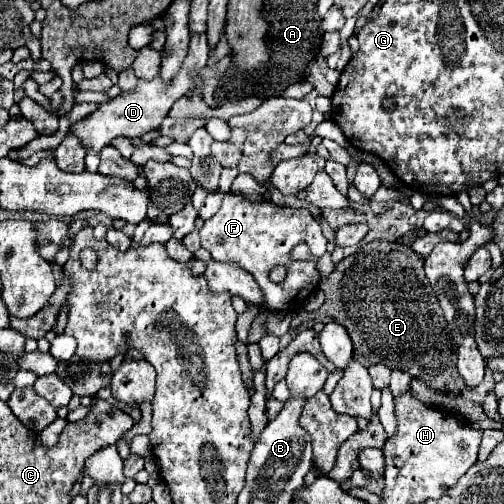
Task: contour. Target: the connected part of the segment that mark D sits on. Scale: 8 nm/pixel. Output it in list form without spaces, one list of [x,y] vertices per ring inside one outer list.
[[[206,32],[202,34],[190,34],[190,46],[188,46],[188,54],[180,66],[180,72],[170,80],[170,84],[162,82],[160,74],[152,80],[138,80],[136,88],[130,92],[122,92],[120,96],[98,104],[98,108],[88,114],[86,118],[78,120],[76,124],[72,124],[72,128],[68,130],[70,134],[74,134],[80,140],[80,146],[86,152],[92,152],[92,148],[104,148],[108,146],[114,138],[118,136],[126,136],[126,138],[134,138],[134,136],[144,136],[152,130],[158,130],[162,120],[168,116],[172,104],[184,96],[194,84],[194,76],[200,74],[200,70],[206,66],[208,60],[208,36]]]

